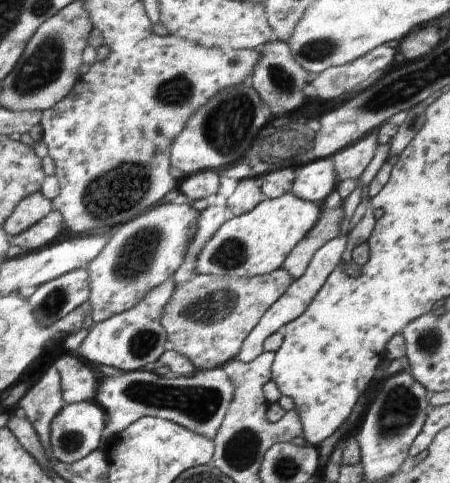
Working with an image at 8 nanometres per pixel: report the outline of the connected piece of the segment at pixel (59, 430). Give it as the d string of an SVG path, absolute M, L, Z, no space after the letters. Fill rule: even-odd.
M96 402L65 404L51 422L49 440L54 459L69 465L99 448L106 417L107 412Z

